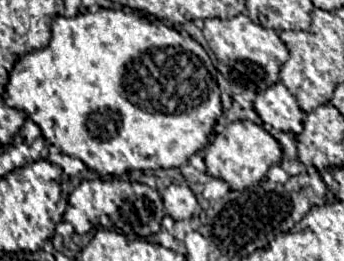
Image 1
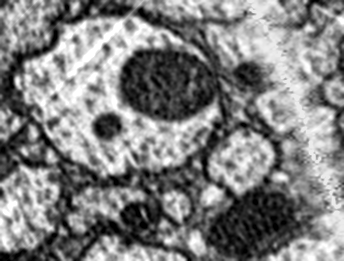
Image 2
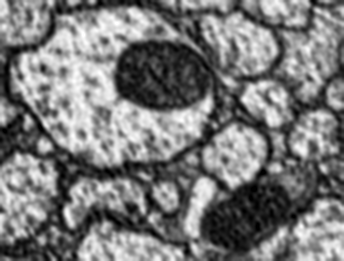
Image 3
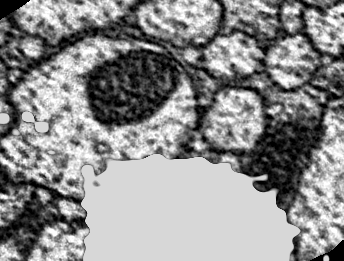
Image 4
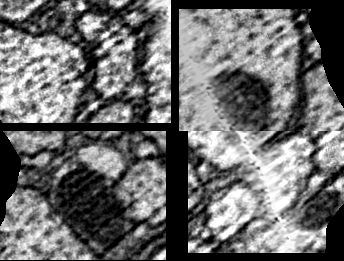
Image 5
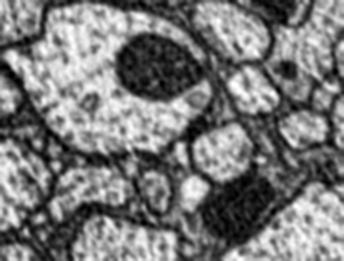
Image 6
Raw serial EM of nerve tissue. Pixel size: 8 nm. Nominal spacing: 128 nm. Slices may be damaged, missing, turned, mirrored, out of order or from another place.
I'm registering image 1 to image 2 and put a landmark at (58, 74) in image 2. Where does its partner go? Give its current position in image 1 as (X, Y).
(55, 68)

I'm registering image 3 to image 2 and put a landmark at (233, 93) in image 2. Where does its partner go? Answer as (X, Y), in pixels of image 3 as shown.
(230, 87)

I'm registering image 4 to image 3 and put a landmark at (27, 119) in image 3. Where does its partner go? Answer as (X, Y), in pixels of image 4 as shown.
(42, 196)

